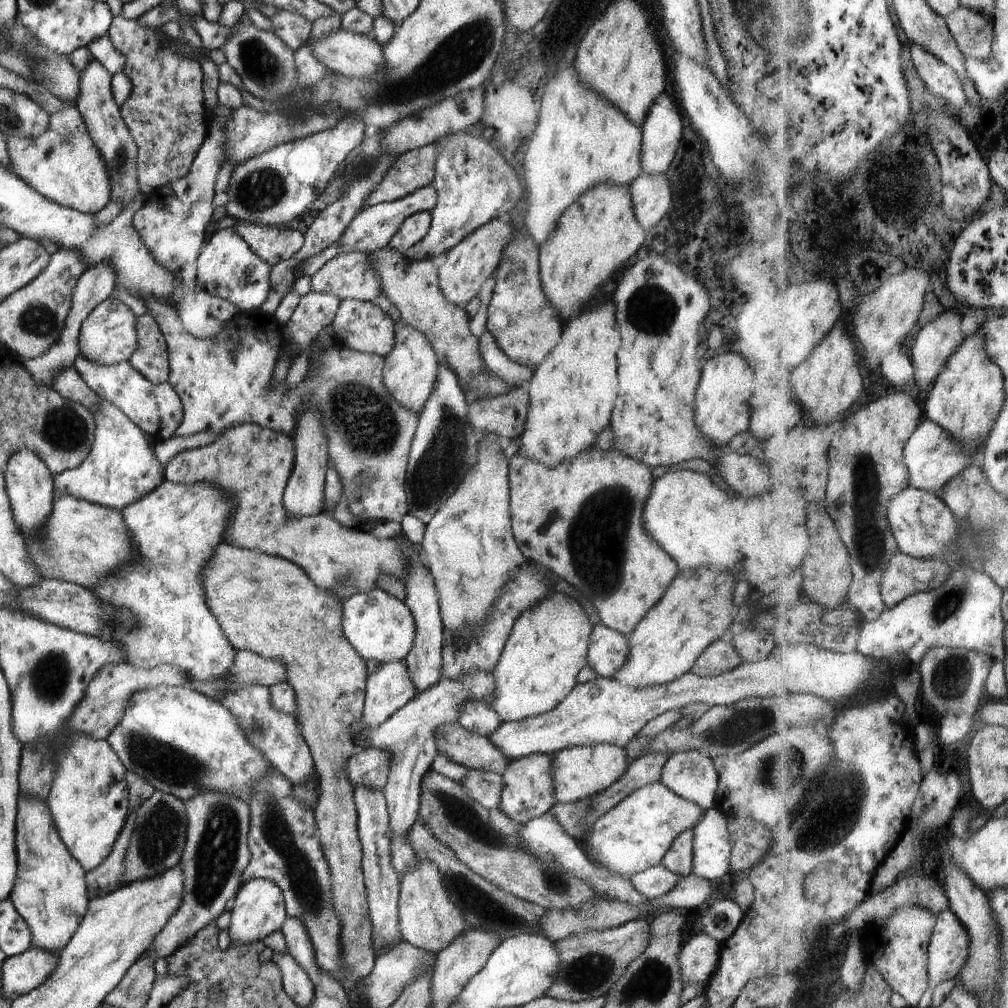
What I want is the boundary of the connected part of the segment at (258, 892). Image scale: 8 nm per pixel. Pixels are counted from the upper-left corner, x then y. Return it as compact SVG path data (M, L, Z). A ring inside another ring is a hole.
M254 879L244 882L235 894L234 908L231 910L227 928L229 940L236 944L252 944L262 941L269 934L279 931L287 919L282 891L270 879Z

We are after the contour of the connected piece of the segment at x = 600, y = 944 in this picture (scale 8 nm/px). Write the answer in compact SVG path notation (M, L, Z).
M634 919L615 929L590 931L557 941L554 944L561 958L560 970L554 986L544 997L576 1003L605 996L628 965L644 954L650 941L651 928L642 919Z

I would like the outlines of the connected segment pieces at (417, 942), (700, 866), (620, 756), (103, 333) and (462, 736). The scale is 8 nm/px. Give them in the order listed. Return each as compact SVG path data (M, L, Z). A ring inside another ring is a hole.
M418 859L418 862L401 876L398 910L401 938L416 948L436 955L466 928L463 912L460 912L460 909L450 900L440 871L436 864L430 861L422 862Z
M716 807L704 812L701 821L693 828L693 873L716 880L731 871L732 843L727 827L728 817Z
M608 743L564 749L553 755L553 787L556 803L589 799L620 781L630 766L627 752Z
M116 297L100 303L81 324L79 356L102 366L128 361L137 347L136 317L128 305Z
M458 723L443 725L437 732L439 754L447 754L467 769L502 776L512 762L491 740L464 730Z

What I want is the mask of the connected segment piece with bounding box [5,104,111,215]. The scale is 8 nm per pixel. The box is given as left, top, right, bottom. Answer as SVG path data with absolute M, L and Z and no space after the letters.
M74 104L49 117L47 131L42 136L35 139L21 139L14 136L5 139L13 172L48 200L91 215L100 212L111 201L111 180L108 176L107 164L87 133L82 115Z

